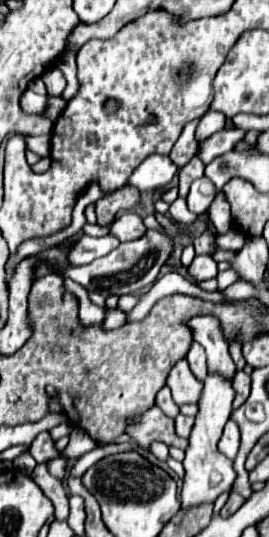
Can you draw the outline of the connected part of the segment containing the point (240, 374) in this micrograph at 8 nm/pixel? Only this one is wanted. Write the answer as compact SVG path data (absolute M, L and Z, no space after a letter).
M237 371L233 377L233 387L235 387L235 401L233 401L233 409L241 407L247 397L249 397L249 389L251 389L251 377L245 371Z

